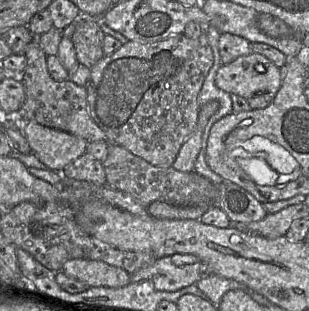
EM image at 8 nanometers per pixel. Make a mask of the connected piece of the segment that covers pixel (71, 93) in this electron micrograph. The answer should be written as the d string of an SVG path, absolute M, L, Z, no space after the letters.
M38 37L27 46L24 56L27 65L18 77L25 88L25 100L20 110L20 118L24 121L38 122L47 127L66 131L81 137L89 143L106 141L107 134L92 119L88 112L87 89L70 79L64 81L54 80L48 72L47 55L38 42Z

